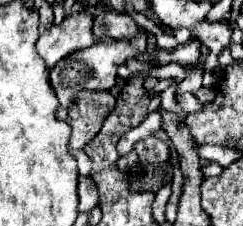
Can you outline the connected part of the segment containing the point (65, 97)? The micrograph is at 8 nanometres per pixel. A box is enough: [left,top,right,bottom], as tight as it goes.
[50,34,146,108]

